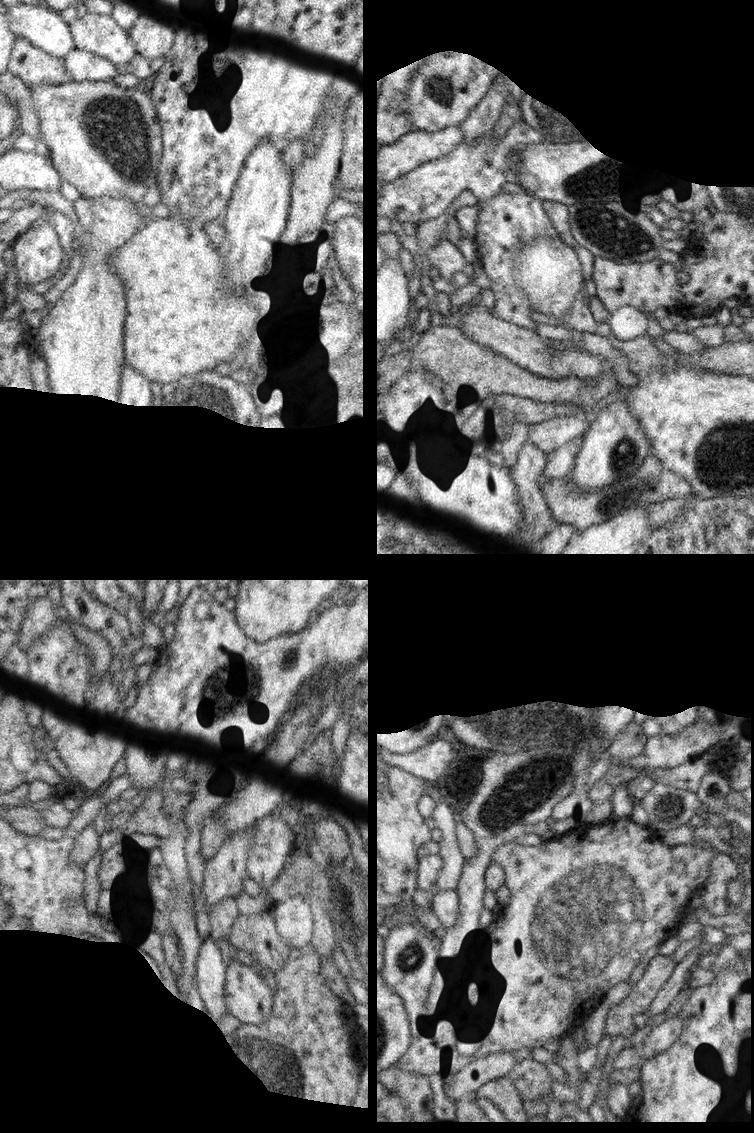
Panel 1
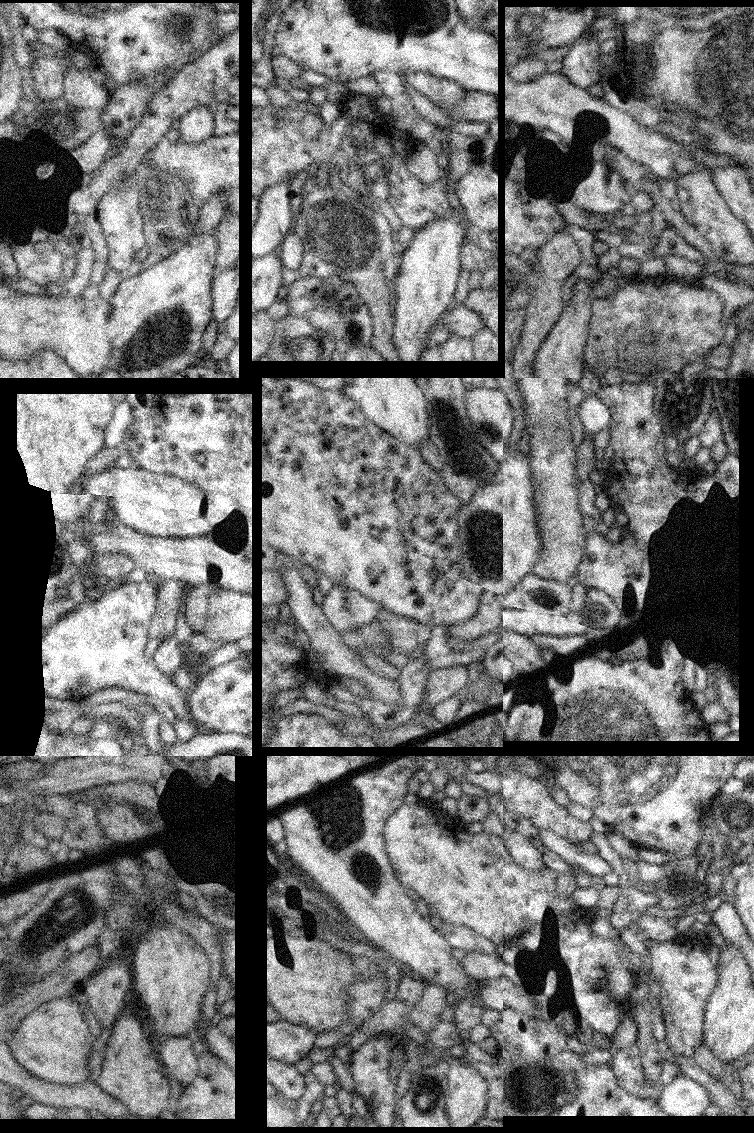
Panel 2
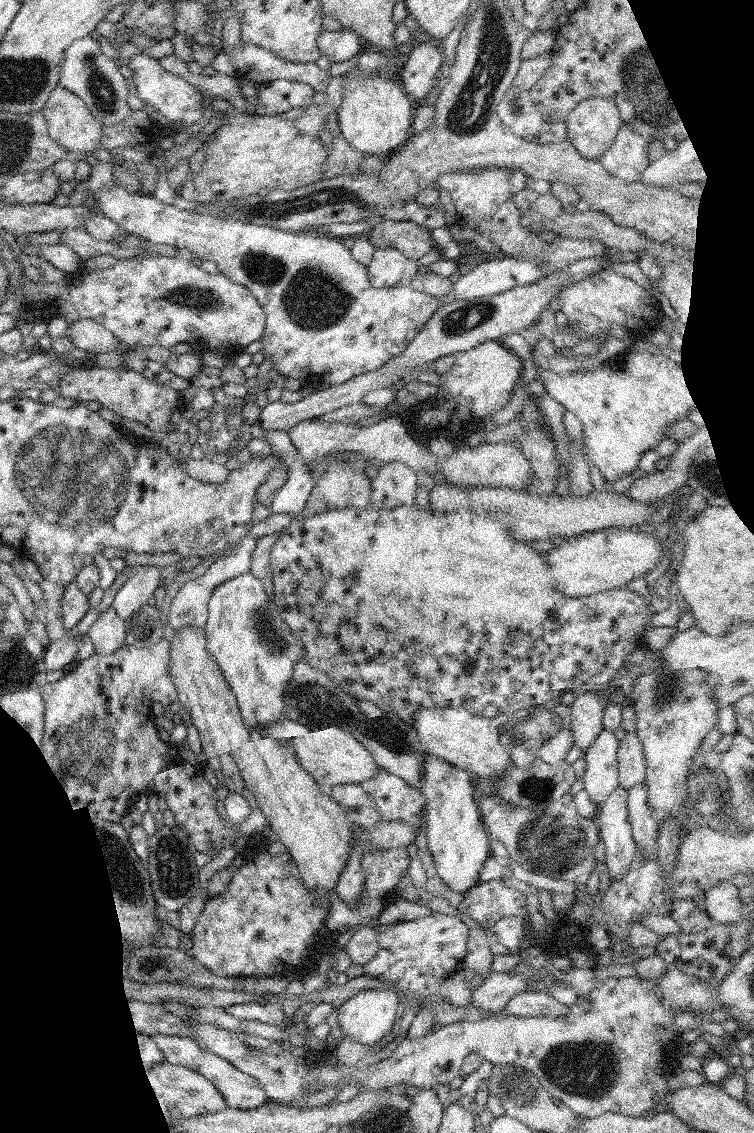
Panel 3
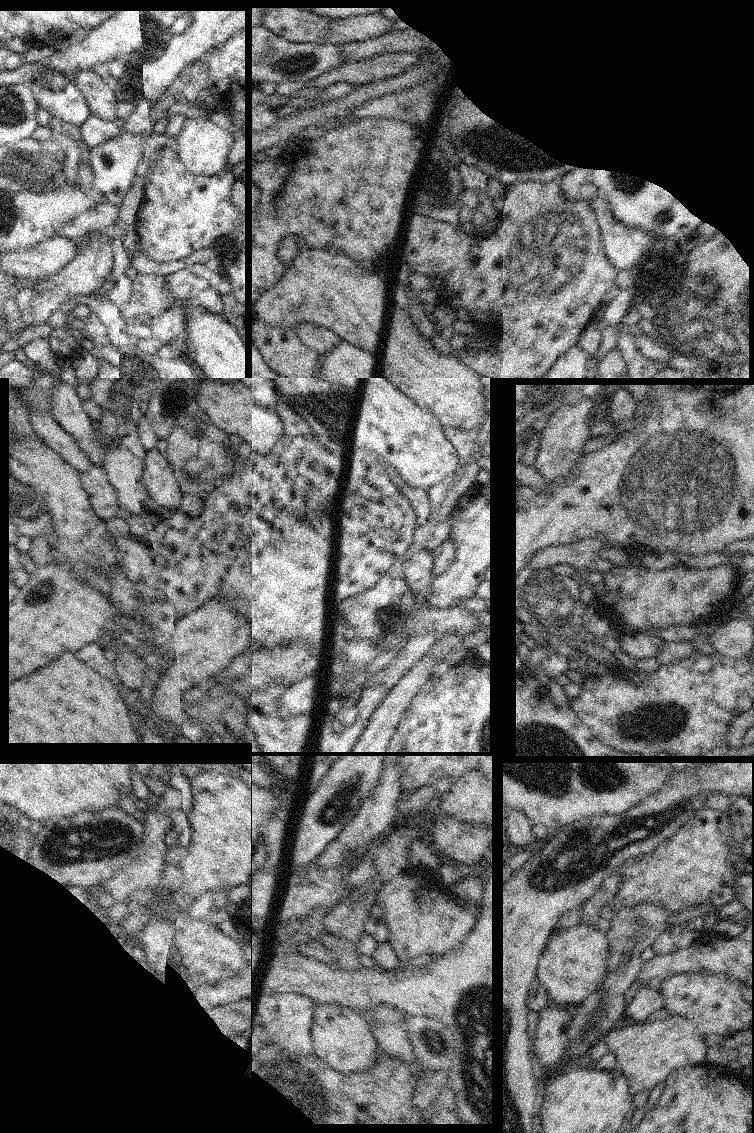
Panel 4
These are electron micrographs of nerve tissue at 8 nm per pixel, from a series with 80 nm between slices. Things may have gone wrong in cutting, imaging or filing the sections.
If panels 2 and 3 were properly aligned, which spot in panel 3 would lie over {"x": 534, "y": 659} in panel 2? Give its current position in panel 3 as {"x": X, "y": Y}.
{"x": 192, "y": 548}

